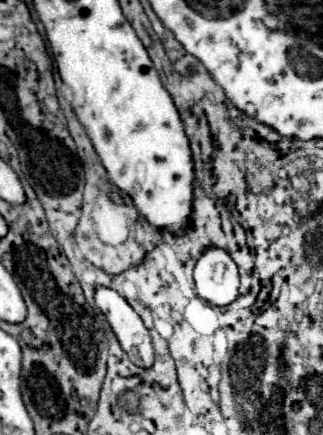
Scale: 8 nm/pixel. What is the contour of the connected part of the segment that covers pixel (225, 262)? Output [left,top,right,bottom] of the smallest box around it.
[195,249,239,307]

